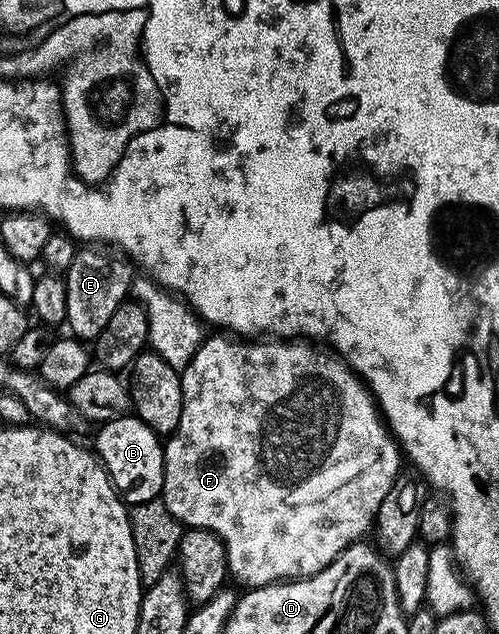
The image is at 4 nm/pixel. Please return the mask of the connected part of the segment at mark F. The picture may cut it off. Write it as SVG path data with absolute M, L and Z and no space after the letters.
M238 336L218 337L222 338L207 337L205 341L203 341L201 348L196 352L196 356L192 356L192 360L186 365L186 369L181 371L184 408L180 412L180 424L176 428L176 432L169 435L164 442L162 452L162 459L164 460L164 480L162 481L162 493L160 495L162 503L166 505L168 512L172 512L172 516L176 516L182 521L183 527L196 530L210 530L221 540L226 549L226 569L229 577L233 579L233 581L235 578L236 581L243 582L243 587L253 588L255 586L267 586L273 582L285 582L296 578L307 578L316 572L320 572L328 564L332 564L332 560L336 560L336 556L340 556L340 552L344 552L348 549L353 542L363 541L363 539L367 537L366 533L371 533L374 519L378 516L380 500L384 500L384 496L388 496L388 488L392 488L392 484L397 480L400 473L400 467L398 467L400 447L398 443L394 441L394 436L390 433L379 411L378 403L374 401L374 395L371 394L366 383L358 377L356 371L346 363L342 355L335 354L333 350L323 348L321 345L311 344L306 340L243 340Z

